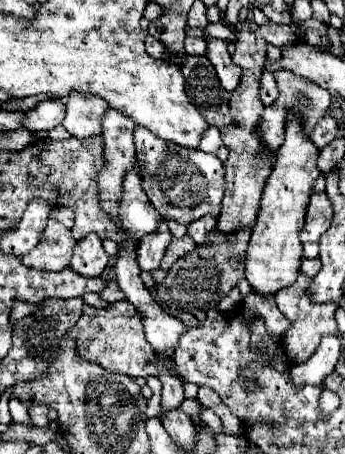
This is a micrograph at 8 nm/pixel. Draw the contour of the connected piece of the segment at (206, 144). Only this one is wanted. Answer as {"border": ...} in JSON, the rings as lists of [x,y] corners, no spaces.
{"border":[[[208,126],[206,128],[206,134],[202,134],[200,150],[218,156],[222,162],[226,162],[226,158],[228,158],[228,148],[224,146],[224,142],[220,138],[220,130],[216,126]]]}

